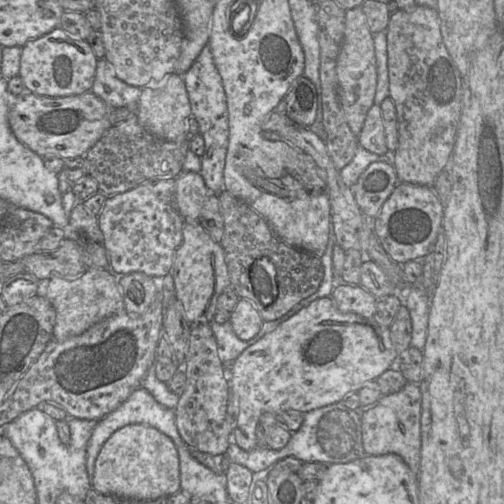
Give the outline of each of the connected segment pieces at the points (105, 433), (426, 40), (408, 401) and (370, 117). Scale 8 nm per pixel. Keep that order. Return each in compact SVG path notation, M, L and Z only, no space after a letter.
M137 388L117 409L98 420L92 431L87 446L86 459L86 469L91 485L94 477L95 461L102 446L115 431L129 424L144 424L156 428L168 436L175 446L179 445L181 436L176 426L174 409L169 409L158 403L146 389Z
M415 5L411 9L396 10L390 15L389 24L387 27L387 65L389 76L389 96L393 100L397 112L398 119L398 147L393 153L393 166L395 168L399 182L412 183L421 186L432 187L437 176L444 170L448 169L451 163L451 154L453 152L460 117L462 112L462 77L459 70L448 53L442 39L440 31L440 19L437 9L432 9L425 6Z
M407 383L399 392L382 395L369 407L362 409L362 444L366 455L396 454L410 470L418 474L421 453L421 390L418 384Z
M374 103L369 109L357 141L359 145L372 153L387 154L388 148L380 105Z

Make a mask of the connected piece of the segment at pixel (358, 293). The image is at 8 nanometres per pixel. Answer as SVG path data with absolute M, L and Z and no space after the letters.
M343 283L335 287L330 296L339 311L373 318L377 299L360 285Z

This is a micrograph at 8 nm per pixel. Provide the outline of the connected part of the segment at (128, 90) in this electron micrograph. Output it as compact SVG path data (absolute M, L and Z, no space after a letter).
M105 58L98 59L96 74L91 91L100 98L109 109L126 107L136 110L142 88L131 86L120 80L114 66Z

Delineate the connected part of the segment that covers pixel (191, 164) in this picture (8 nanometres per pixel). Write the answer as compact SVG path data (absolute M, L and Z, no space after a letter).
M207 44L190 67L182 75L188 93L192 117L199 124L199 134L205 141L205 152L200 158L190 149L186 154L183 171L199 173L210 193L218 194L225 190L224 167L229 144L229 120L226 95L222 78L215 66L210 46Z

